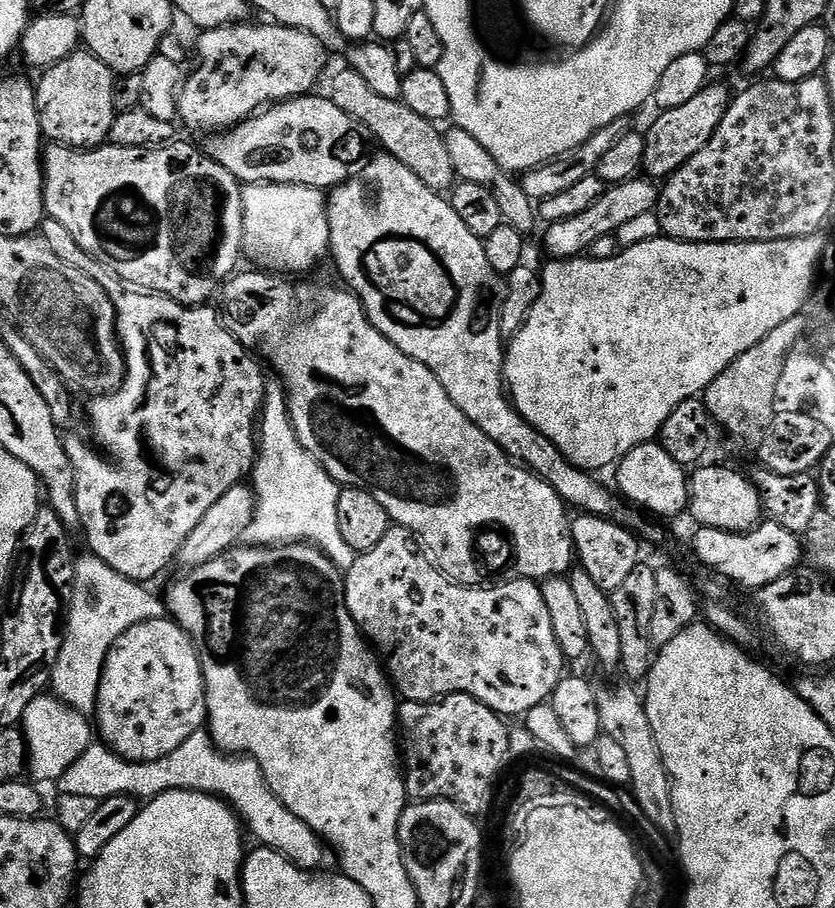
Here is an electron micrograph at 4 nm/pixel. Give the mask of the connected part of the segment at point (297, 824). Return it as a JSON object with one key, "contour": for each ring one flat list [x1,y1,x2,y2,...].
{"contour":[[204,730,190,734,190,738,178,746,178,750,170,750,162,759,147,762,123,760,119,752,112,751,109,745,94,742,84,751,82,758,78,758,78,762,74,762,74,766,62,774,58,788,64,796,77,796,80,800,91,802,114,798,118,794,135,796,137,800,147,802,175,788,219,796,242,818,247,831,251,835,253,832,263,847,274,849,300,868,316,870,323,865,320,863,324,860,325,845,320,837,310,830,310,826,306,826,306,822,302,822,302,818,290,814,290,810,282,806,274,790,270,790,258,762,251,756,221,751]]}

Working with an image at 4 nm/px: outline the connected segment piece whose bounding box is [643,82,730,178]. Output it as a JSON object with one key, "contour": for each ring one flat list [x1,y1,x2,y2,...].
{"contour":[[709,83,690,102,683,106,674,106,674,110,666,110,657,115,657,120,649,126,644,137,644,166,643,171,649,177,667,178,673,176,710,138,714,138,714,130,718,130,718,122,726,114,730,103,730,91,724,84]]}

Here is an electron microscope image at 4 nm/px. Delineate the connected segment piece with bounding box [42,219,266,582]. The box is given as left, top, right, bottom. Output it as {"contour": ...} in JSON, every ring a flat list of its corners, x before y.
{"contour":[[45,219,42,225,42,239,50,250,54,250,54,254,58,254,58,258,62,258,62,262,70,262,70,266,82,270,82,274,94,278,94,282,98,282,98,286,102,286,106,290,106,294,110,294,116,307,116,335,120,341,120,347,124,349,126,369,124,381,114,392,103,396,92,396,88,404,88,420,92,423,92,428,96,431,101,446,108,451,108,456,112,460,103,460,86,441,79,440,76,436,67,437,64,440,64,449,74,466,74,498,78,498,78,518,80,519,82,536,88,539,87,551,92,552,102,562,108,563,118,574,122,574,130,580,150,582,148,580,154,579,159,572,167,570,171,560,175,561,179,557,186,538,190,538,194,526,198,526,198,522,202,522,202,518,206,518,210,506,214,506,214,502,218,502,218,498,222,498,222,494,226,494,226,490,241,483,251,473,258,455,258,425,260,414,264,410,266,395,264,372,260,369,261,361,259,359,256,361,252,357,255,355,245,348,242,342,238,342,238,338,234,338,234,334,228,329,228,325,224,323,221,313,217,309,215,312,212,306,179,304,177,300,172,300,168,296,159,296,157,292,145,292,134,287,130,282,123,280,121,276,109,272,106,266,102,266,102,262,98,262,93,256,86,254,86,250,82,250,82,246,78,246,78,242,74,242,70,230,66,230,66,226,62,226,62,222]]}

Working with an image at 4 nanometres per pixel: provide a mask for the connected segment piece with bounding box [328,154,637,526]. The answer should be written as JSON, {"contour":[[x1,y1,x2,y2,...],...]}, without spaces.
{"contour":[[387,154,379,155,374,157,372,161,369,159,359,171,349,176,343,184,339,184,338,187,331,189,328,196,328,221,330,222,330,242,328,243,328,247,331,259,336,259,336,268,345,280,343,283,351,289,360,300,360,303,364,305,364,313,368,315,372,325,386,338,390,338,390,342,394,342,394,346,398,346,398,350,402,350,402,354,406,354,410,358,422,362,422,366,430,369,438,378,438,382,442,382,446,394,450,394,454,406,458,406,458,410,462,410,462,414,466,414,466,418,473,420,478,426,478,430,482,430,482,434,486,434,491,438,517,464,524,465,524,467,529,468,536,475,541,476,550,486,554,486,554,490,563,498,565,505,569,509,575,510,577,508,575,510,577,513,589,516,601,516,607,520,615,520,617,524,625,526,635,525,635,514,637,515,637,513,611,487,608,489,606,485,599,484,596,481,597,477,593,473,585,472,583,468,575,468,558,450,558,446,554,446,554,442,546,439,537,428,530,426,530,422,523,420,520,416,520,411,512,405,508,389,504,383,504,353,506,351,506,344,500,334,506,280,505,277,496,273,494,266,490,266,490,261,486,259,483,239,474,235,467,228,466,222,462,222,462,218,458,218,458,214,454,214,454,206,451,202,445,199,441,193,430,190,430,186,426,186,426,182,422,182,422,178,418,178,418,174,414,174,414,170,410,170,410,166,402,166,402,162,398,162,398,158,394,158,393,156]]}

